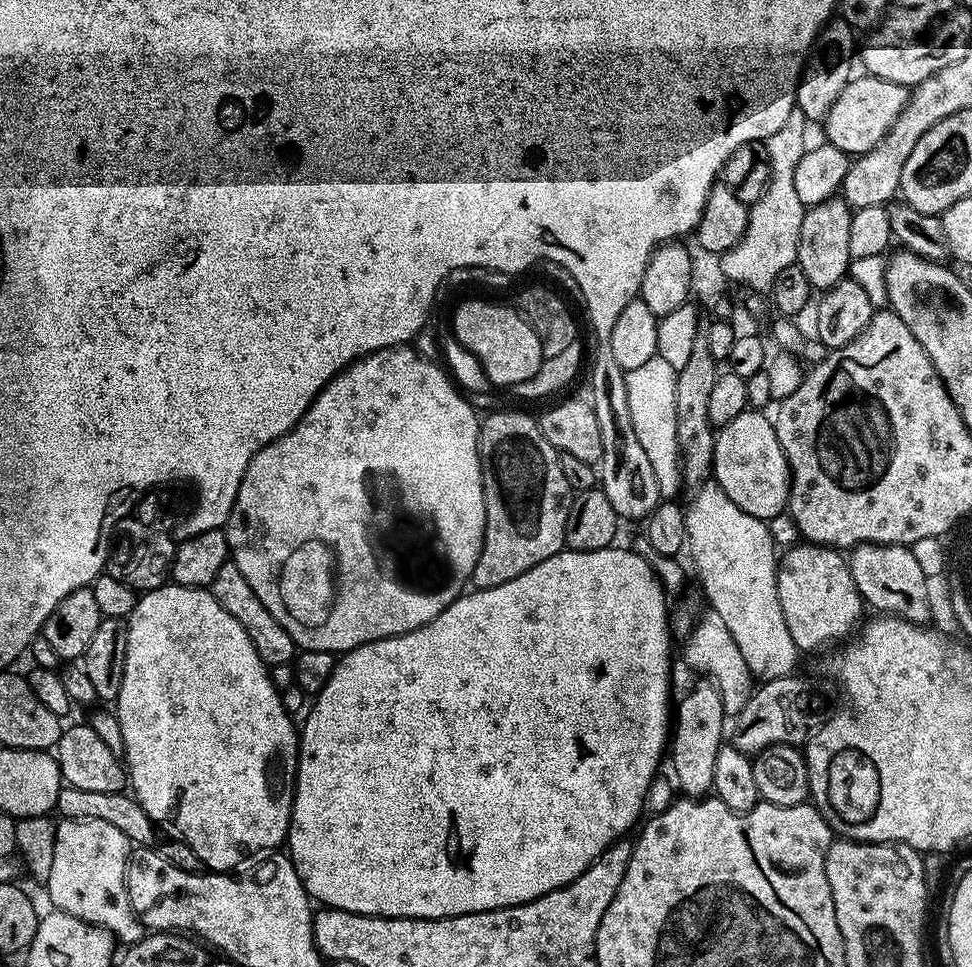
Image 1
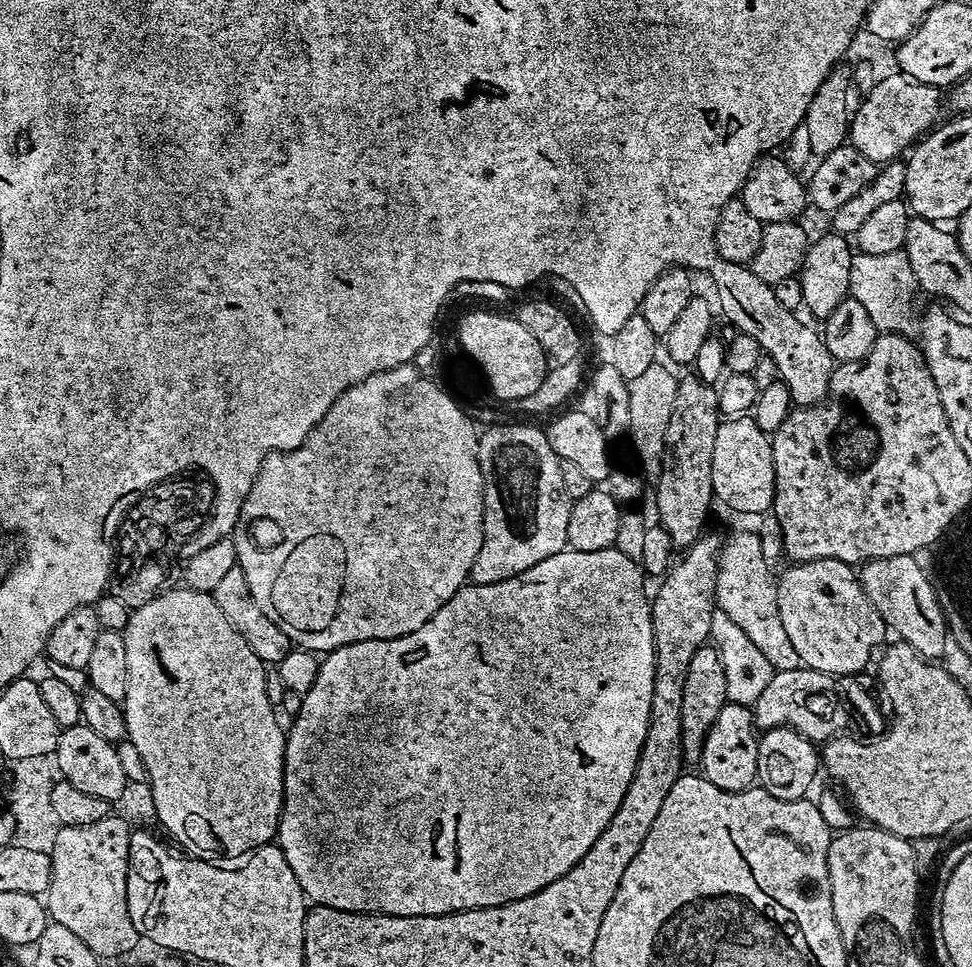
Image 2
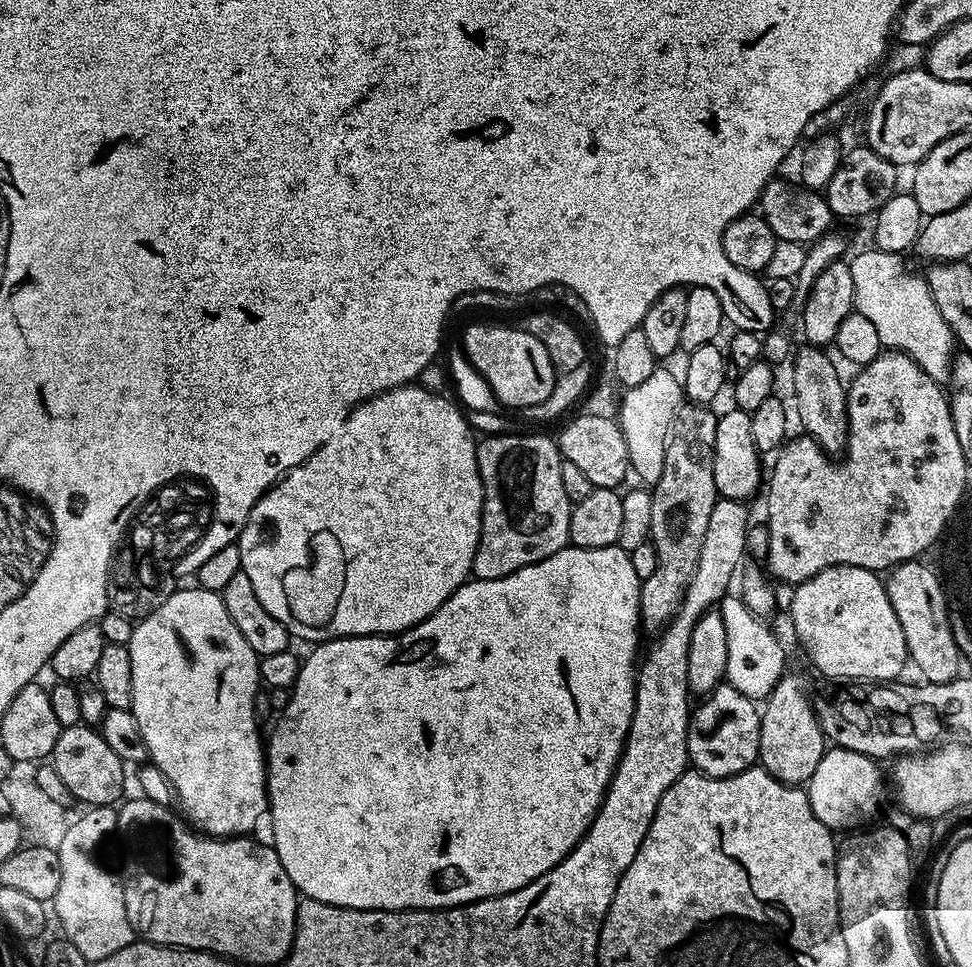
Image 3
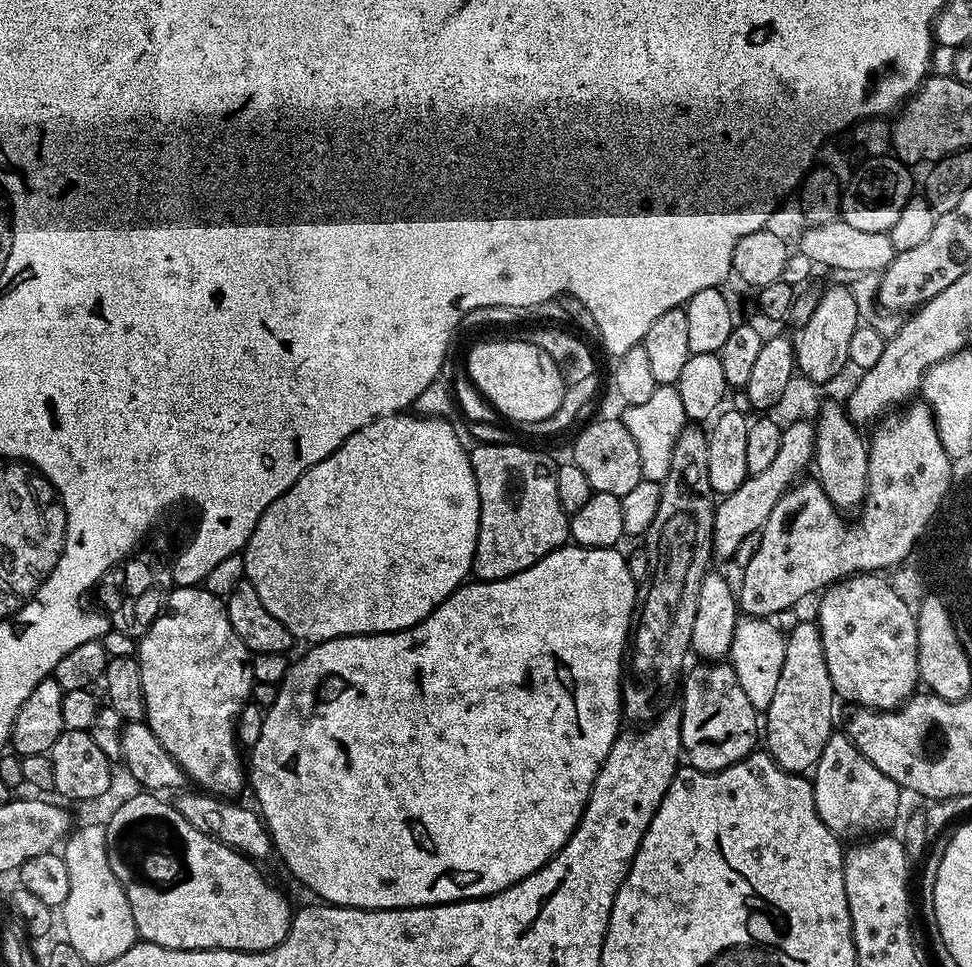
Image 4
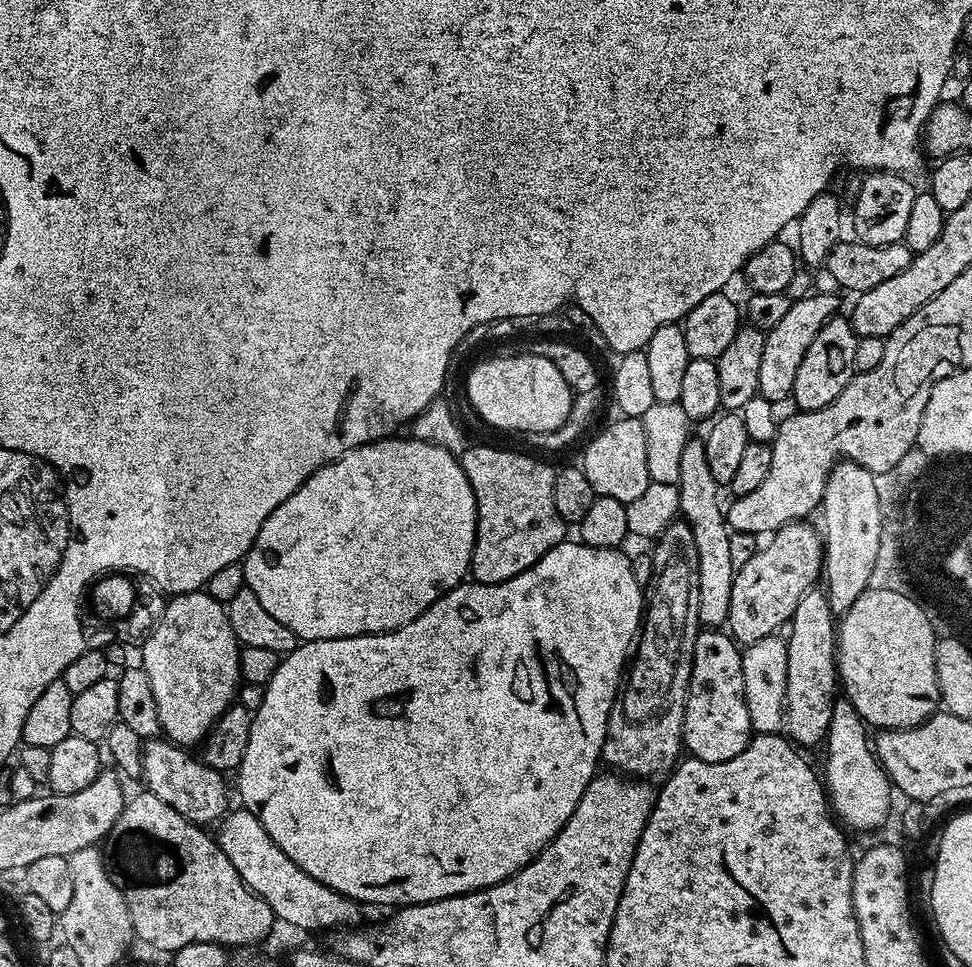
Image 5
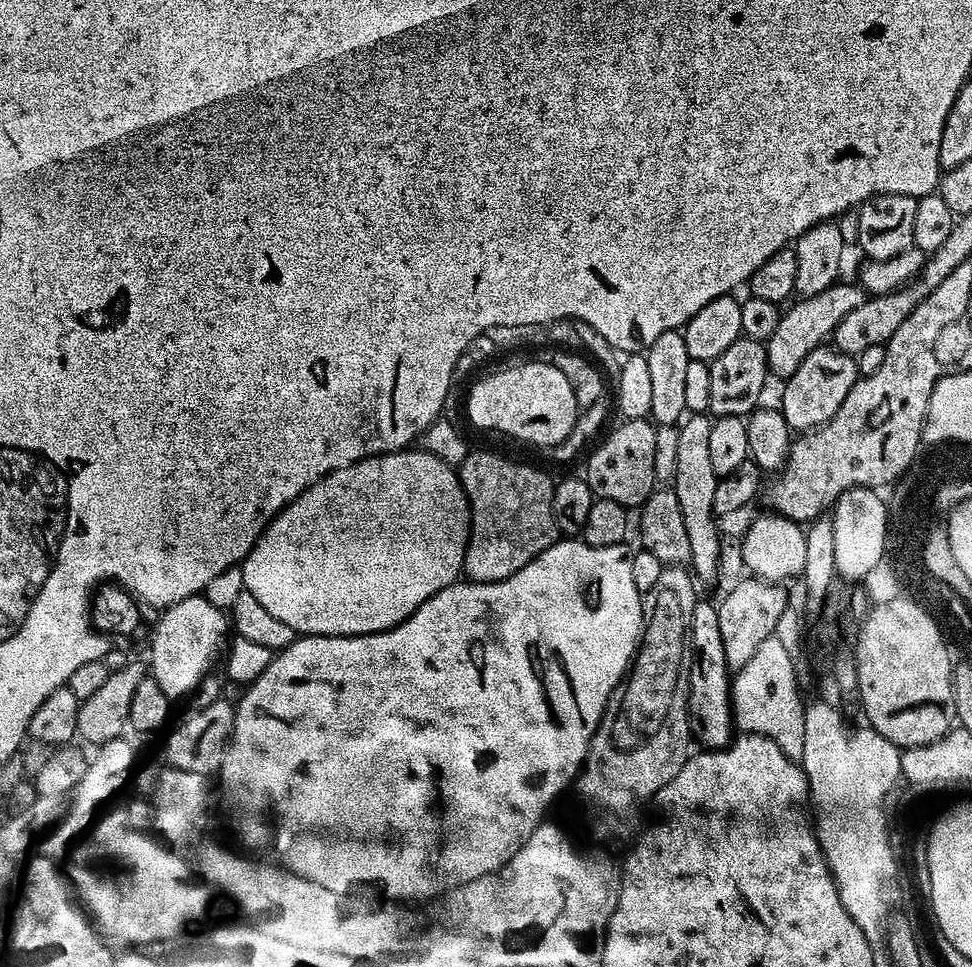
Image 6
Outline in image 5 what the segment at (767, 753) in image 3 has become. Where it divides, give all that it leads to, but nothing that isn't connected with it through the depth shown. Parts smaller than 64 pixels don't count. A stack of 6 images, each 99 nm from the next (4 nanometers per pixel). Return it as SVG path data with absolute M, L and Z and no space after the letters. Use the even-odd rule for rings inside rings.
M815 588L807 592L795 607L787 629L786 694L784 695L784 726L787 739L797 746L816 744L825 739L830 726L830 714L838 699L836 671L837 621L828 594Z

